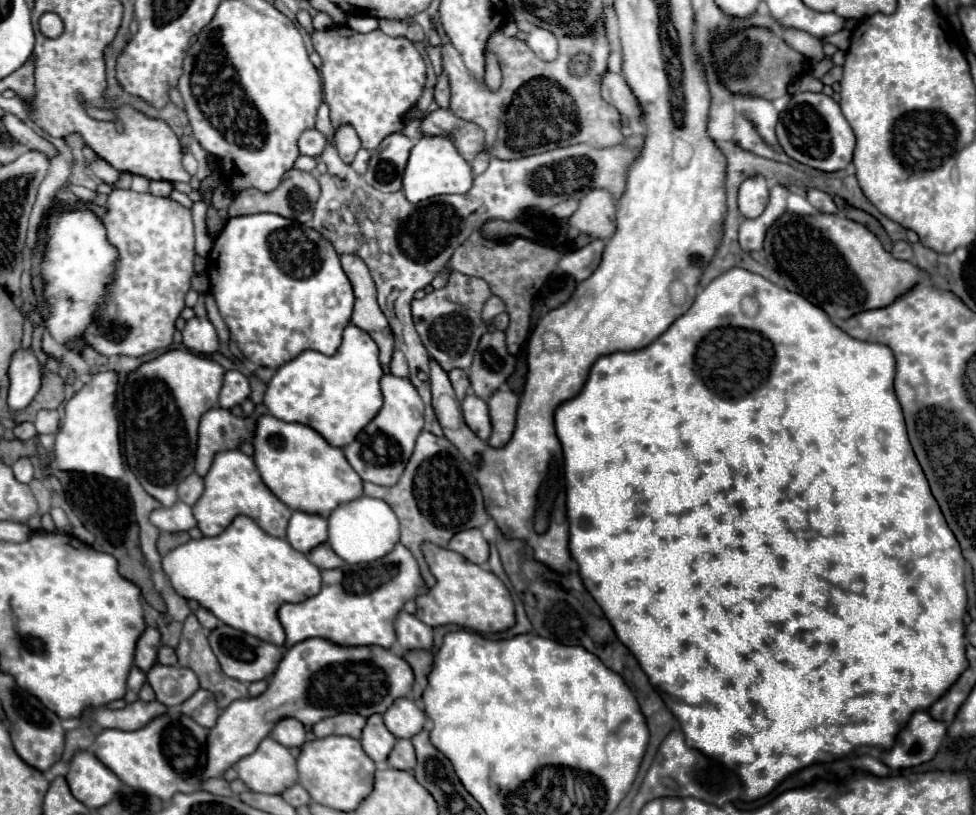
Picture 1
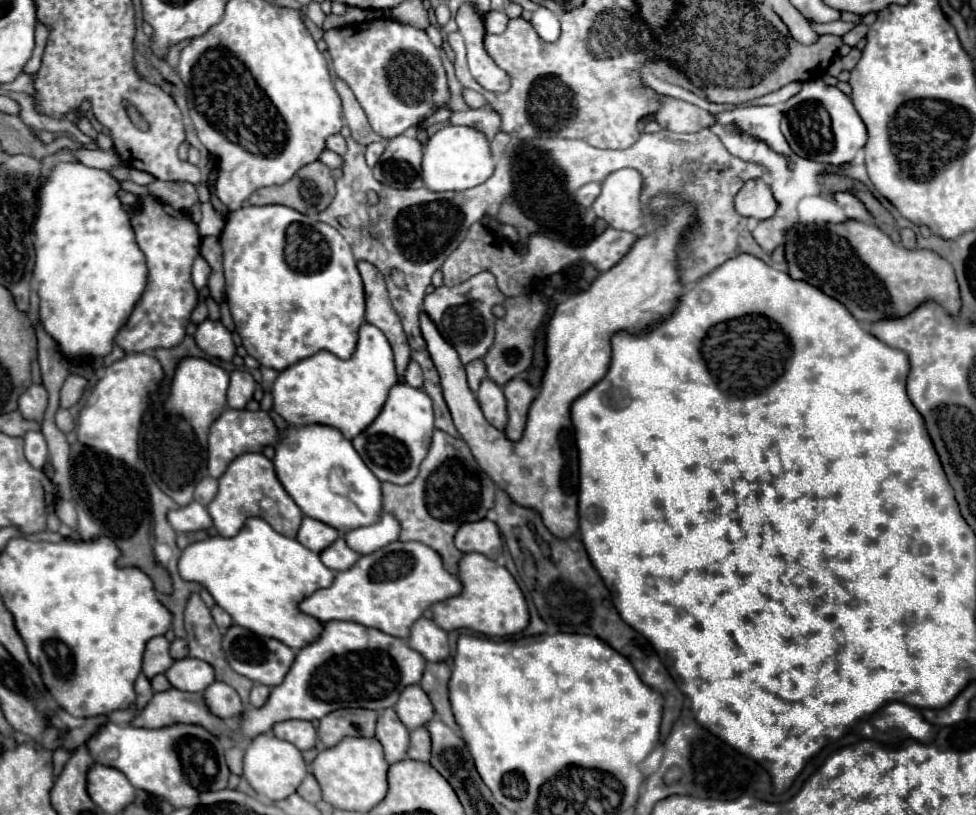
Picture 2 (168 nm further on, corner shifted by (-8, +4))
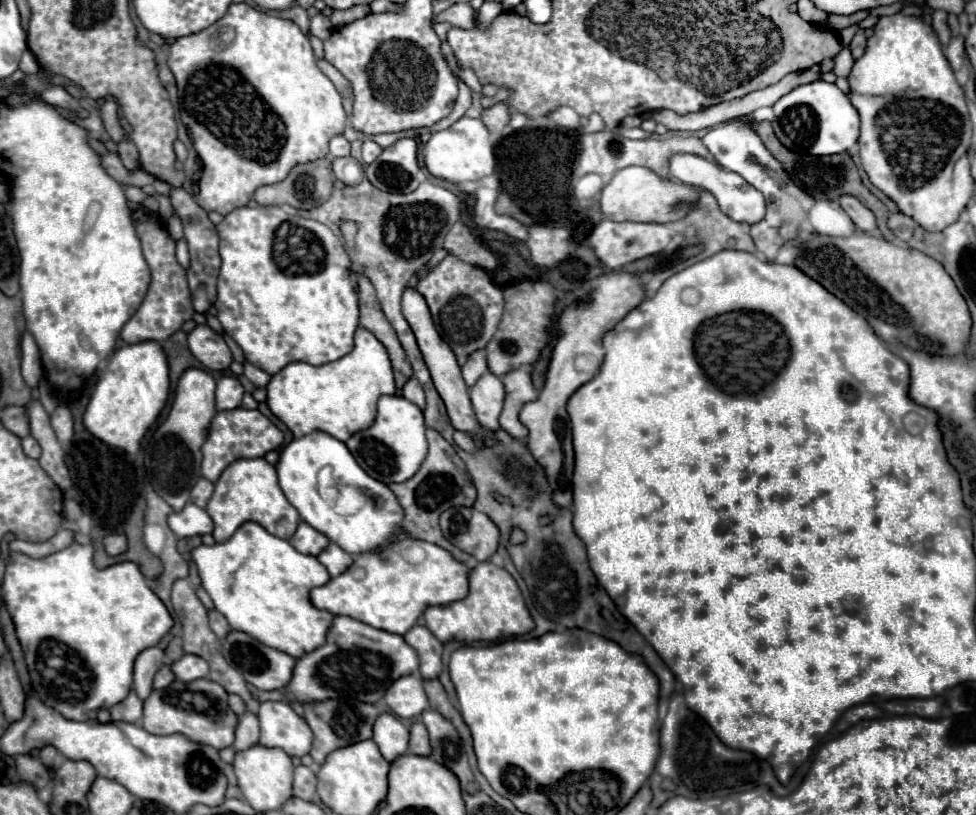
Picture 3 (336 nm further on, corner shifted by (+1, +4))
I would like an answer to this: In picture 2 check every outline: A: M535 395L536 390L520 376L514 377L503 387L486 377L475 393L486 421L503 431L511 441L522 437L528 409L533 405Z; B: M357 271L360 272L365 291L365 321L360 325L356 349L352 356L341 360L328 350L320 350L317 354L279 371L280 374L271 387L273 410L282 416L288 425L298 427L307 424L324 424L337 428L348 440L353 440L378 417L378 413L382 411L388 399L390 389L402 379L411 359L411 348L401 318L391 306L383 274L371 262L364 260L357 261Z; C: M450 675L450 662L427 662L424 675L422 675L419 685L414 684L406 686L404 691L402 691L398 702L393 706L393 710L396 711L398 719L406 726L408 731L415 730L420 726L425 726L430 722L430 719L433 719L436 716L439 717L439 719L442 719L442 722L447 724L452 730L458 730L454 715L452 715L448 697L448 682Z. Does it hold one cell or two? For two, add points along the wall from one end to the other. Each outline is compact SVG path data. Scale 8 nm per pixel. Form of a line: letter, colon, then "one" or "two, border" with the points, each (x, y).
A: two, border (501, 387), (500, 389), (505, 397), (507, 417), (503, 430)
B: two, border (365, 321), (375, 325), (386, 338), (391, 348), (395, 371), (400, 378)
C: two, border (418, 685), (426, 694), (436, 715)

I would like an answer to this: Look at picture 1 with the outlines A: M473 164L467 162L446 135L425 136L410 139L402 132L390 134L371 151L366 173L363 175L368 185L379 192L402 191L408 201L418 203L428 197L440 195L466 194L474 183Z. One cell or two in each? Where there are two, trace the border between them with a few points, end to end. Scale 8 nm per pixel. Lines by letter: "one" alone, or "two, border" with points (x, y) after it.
A: two, border (416, 140), (408, 154), (402, 175), (401, 190)

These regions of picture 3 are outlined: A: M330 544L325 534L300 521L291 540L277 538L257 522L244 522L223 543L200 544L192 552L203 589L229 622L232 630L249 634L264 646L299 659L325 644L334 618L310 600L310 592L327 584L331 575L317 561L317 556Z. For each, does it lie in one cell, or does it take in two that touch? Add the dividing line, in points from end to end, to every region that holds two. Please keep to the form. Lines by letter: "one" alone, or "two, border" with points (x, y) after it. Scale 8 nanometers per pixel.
A: two, border (288, 541), (302, 553), (316, 556)

